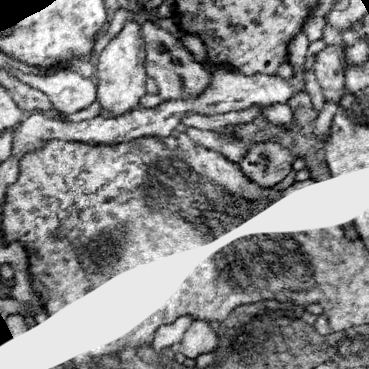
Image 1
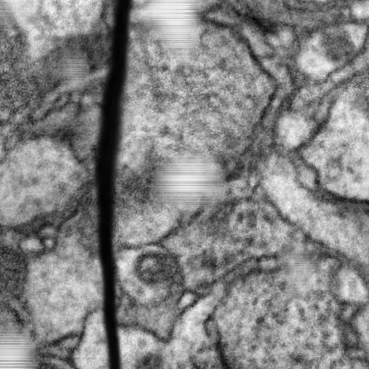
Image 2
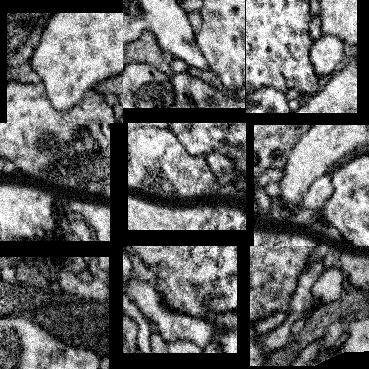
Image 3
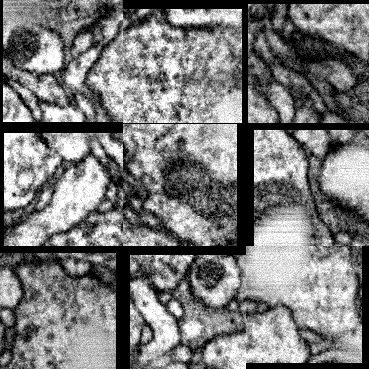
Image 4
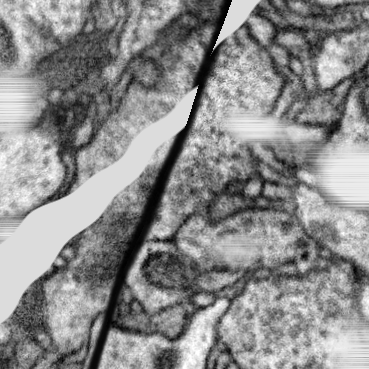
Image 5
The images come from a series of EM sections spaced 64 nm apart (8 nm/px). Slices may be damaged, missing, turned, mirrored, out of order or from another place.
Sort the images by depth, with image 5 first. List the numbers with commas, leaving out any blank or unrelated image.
5, 3, 2, 4, 1

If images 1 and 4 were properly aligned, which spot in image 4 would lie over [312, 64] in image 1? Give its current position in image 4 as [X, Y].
[161, 361]

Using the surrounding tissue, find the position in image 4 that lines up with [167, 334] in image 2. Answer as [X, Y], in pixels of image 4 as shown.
[191, 342]

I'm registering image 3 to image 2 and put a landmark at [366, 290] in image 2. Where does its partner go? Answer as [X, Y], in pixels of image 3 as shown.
[335, 54]

